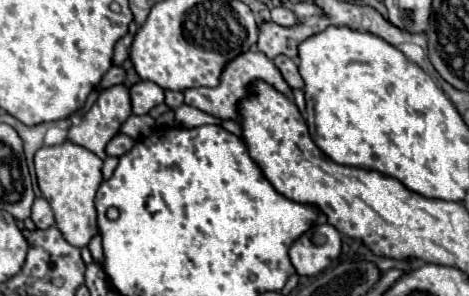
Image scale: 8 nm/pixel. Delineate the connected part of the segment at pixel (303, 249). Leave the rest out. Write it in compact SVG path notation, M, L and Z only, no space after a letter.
M321 224L299 236L289 248L289 258L299 276L315 276L341 254L341 234L331 224Z

